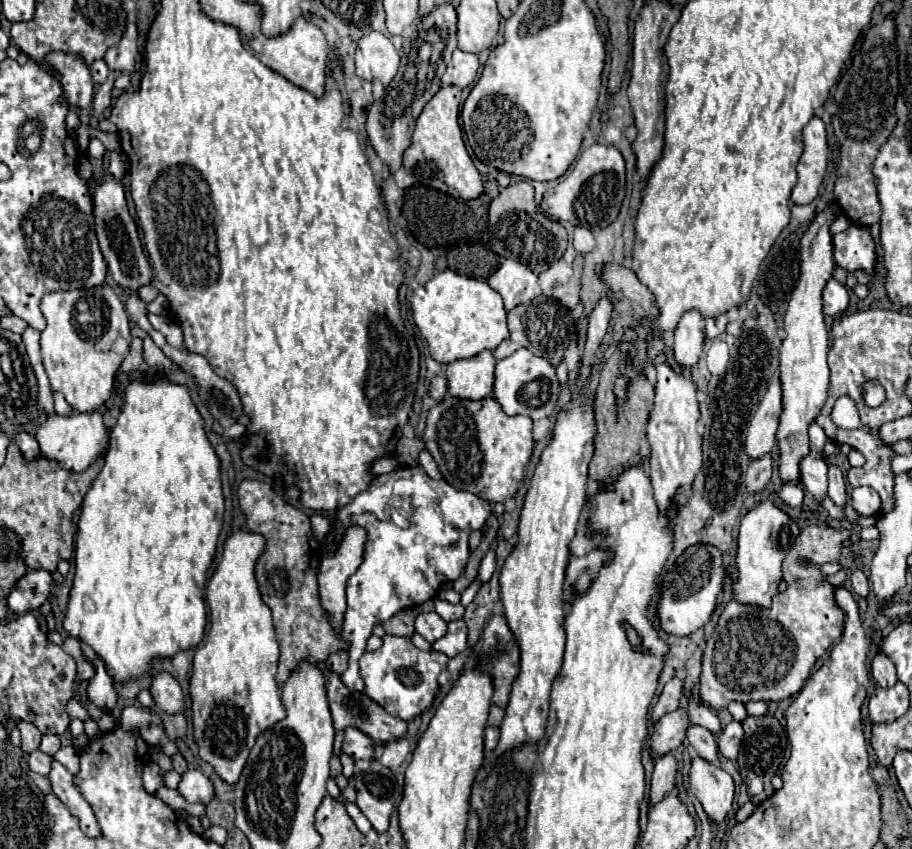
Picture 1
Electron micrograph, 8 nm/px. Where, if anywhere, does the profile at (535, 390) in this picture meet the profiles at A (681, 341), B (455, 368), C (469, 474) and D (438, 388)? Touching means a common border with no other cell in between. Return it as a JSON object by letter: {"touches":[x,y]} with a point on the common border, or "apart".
{"A":"apart","B":{"touches":[494,377]},"C":{"touches":[506,413]},"D":"apart"}

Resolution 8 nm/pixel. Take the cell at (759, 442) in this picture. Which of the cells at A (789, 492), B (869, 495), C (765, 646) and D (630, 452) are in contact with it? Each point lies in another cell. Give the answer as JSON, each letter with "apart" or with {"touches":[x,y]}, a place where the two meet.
{"A":"apart","B":"apart","C":"apart","D":"apart"}

